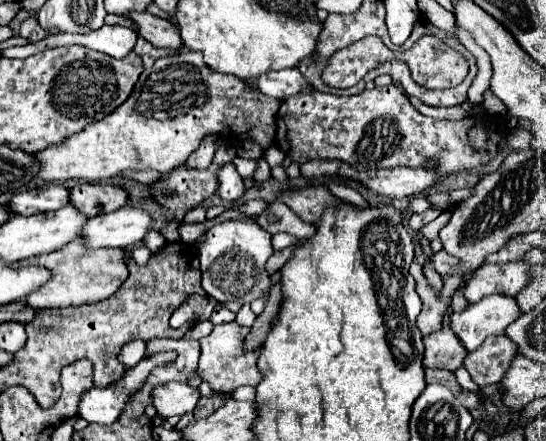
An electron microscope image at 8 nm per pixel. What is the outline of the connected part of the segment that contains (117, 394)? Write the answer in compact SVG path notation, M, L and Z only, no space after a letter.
M166 352L152 358L144 358L134 368L128 368L122 380L118 380L116 384L110 384L106 388L86 390L78 402L78 416L84 418L86 422L112 424L120 416L130 394L142 386L148 372L156 366L172 362L174 356L176 356L174 352Z

